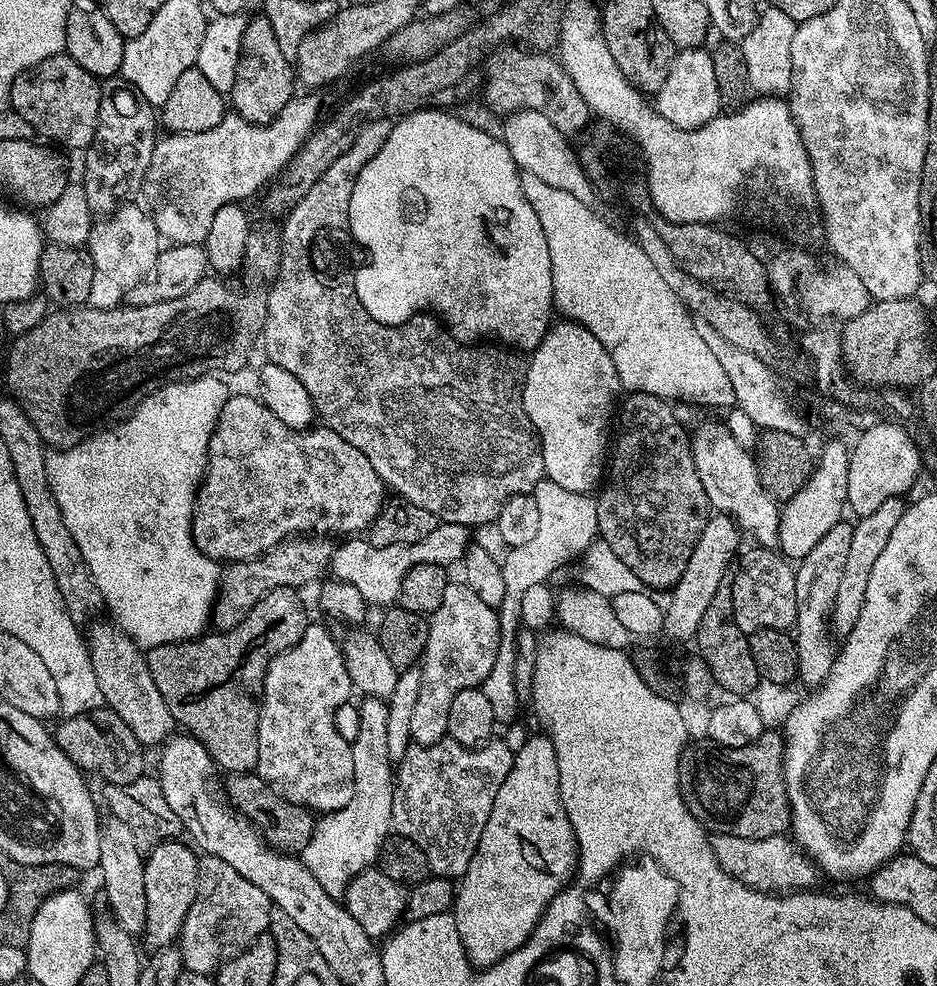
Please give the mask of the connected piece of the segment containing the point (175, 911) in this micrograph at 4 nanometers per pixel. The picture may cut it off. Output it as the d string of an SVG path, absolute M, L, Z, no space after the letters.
M167 840L152 848L145 857L146 926L142 933L143 945L149 951L171 947L180 937L197 886L199 857L195 849L182 840Z

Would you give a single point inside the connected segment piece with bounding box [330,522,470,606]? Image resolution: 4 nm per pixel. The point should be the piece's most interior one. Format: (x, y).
(377, 572)

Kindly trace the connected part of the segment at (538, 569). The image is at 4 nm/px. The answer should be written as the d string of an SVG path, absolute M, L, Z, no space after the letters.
M550 479L538 481L534 489L538 504L539 529L534 540L528 545L509 547L502 556L501 570L505 583L505 597L498 607L500 617L500 645L493 669L486 675L482 691L494 710L497 725L512 724L522 708L522 701L515 692L514 666L516 634L522 627L522 597L530 586L538 583L548 584L554 570L566 567L577 561L581 555L598 539L598 510L596 500L587 492L575 492L558 486Z

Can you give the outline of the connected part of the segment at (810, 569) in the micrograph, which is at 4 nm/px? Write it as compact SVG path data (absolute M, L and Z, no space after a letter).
M841 522L831 527L824 538L815 543L804 559L795 565L796 569L796 597L798 598L798 614L794 625L794 639L796 642L796 653L798 654L798 673L799 683L809 684L809 689L815 690L824 683L824 679L830 674L830 670L836 661L838 651L837 641L832 641L834 637L833 629L830 625L832 612L836 607L836 599L842 586L842 574L846 574L846 558L850 558L850 542L852 541L853 525Z

